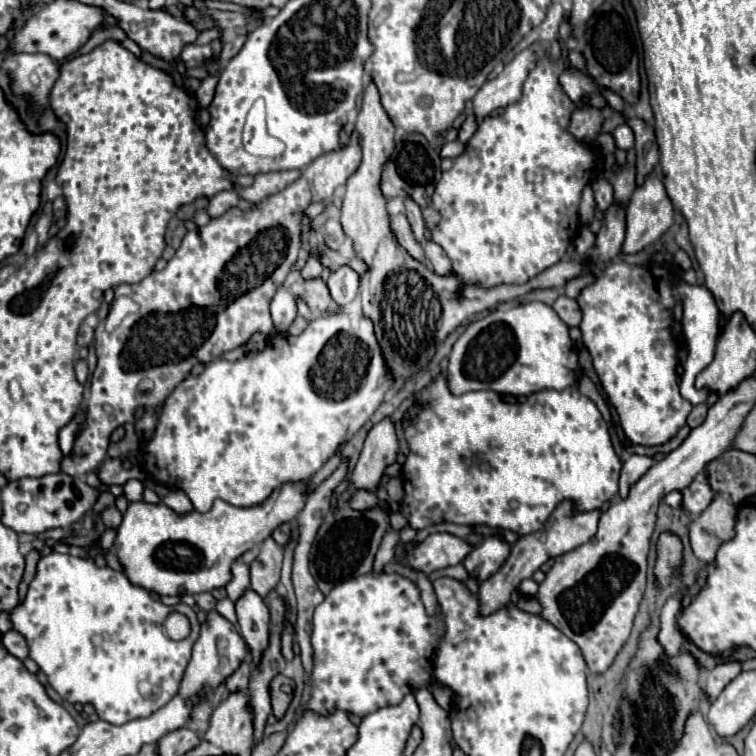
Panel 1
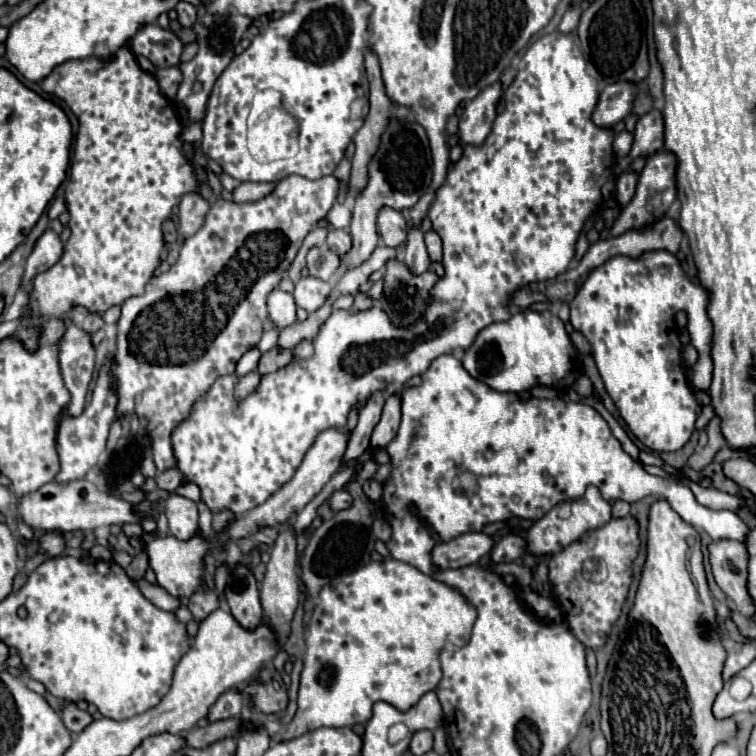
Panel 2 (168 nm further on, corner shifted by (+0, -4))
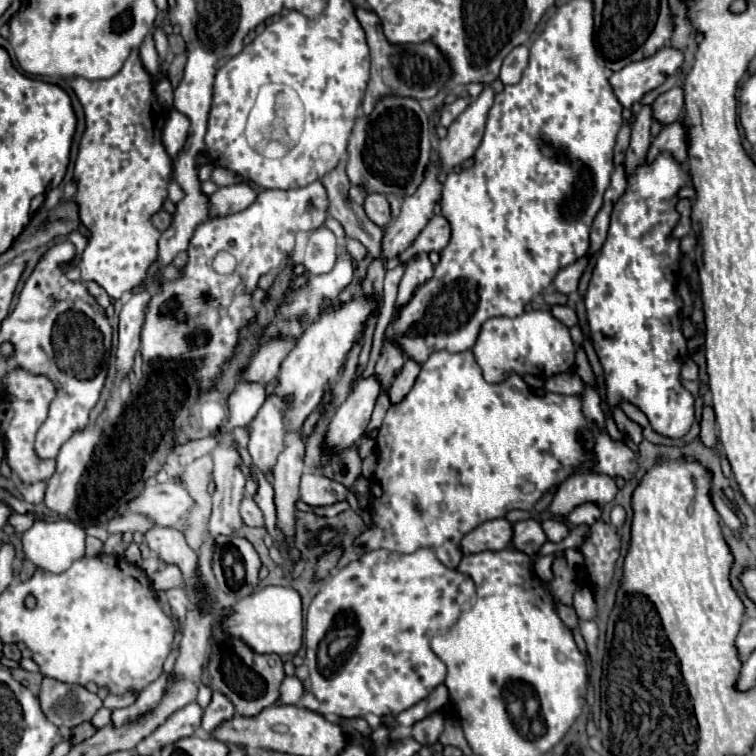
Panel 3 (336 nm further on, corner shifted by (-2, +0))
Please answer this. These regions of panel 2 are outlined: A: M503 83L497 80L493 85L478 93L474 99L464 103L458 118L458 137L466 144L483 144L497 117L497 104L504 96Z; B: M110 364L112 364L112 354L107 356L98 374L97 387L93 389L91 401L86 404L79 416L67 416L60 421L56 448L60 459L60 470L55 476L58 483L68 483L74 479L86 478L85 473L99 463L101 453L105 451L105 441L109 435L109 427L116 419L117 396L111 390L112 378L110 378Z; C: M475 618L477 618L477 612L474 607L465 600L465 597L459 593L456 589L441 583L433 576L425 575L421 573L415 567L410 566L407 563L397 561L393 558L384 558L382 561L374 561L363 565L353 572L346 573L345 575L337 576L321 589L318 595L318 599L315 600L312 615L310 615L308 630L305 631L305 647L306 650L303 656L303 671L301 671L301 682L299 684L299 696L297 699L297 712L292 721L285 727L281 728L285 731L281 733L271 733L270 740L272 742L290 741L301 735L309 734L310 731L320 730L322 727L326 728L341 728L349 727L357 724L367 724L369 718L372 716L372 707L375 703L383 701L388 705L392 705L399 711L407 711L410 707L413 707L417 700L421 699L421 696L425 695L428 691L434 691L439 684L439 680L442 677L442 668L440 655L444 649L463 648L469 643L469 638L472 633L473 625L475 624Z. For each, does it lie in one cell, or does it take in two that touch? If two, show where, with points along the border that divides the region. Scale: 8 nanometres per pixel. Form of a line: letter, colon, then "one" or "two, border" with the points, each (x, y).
A: one
B: one
C: one

